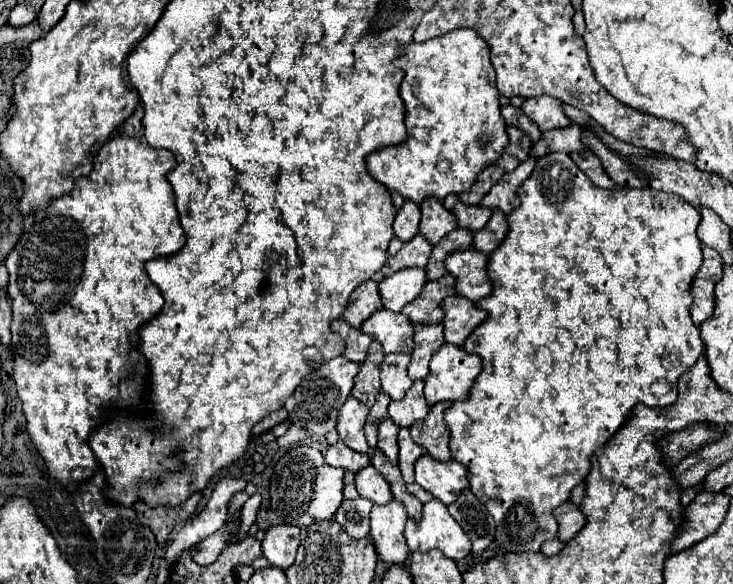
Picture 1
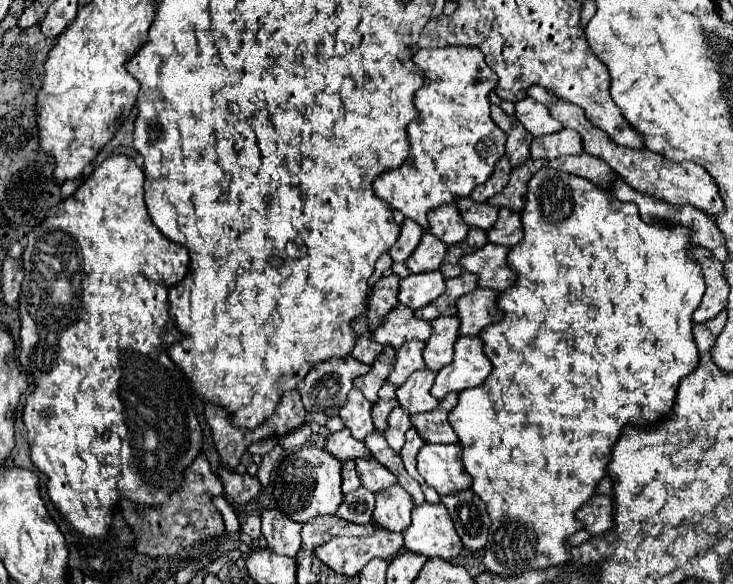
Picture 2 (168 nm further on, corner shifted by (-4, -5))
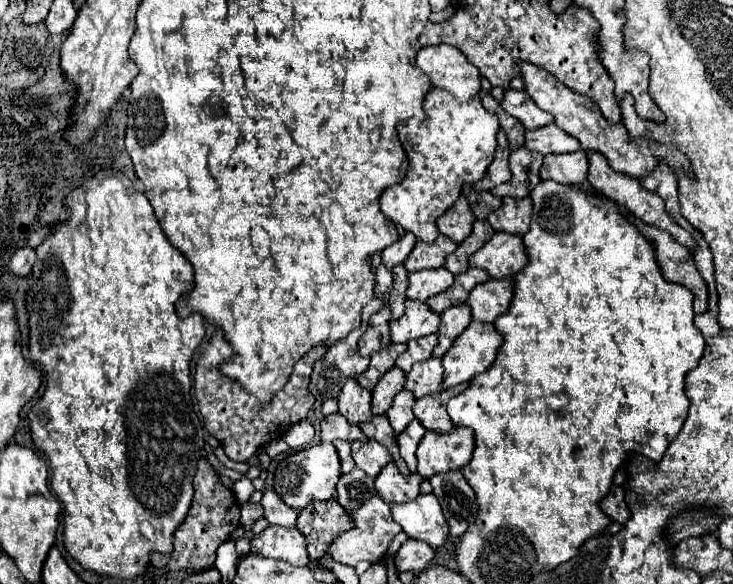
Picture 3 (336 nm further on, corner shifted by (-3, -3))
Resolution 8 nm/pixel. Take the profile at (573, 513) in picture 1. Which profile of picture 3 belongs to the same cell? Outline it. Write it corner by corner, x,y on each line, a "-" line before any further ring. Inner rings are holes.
613,485
606,499
602,501
602,509
618,523
626,523
630,519
630,507
626,503
626,493
623,486

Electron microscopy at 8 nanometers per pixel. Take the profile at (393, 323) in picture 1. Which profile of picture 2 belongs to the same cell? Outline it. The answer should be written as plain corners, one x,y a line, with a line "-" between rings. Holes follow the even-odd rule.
397,305
393,313
389,313
383,319
383,325
373,331
373,339
381,345
391,345
393,349
399,349
403,343
417,339
427,341
431,335
431,325
427,321
421,321
413,315
413,311
405,305

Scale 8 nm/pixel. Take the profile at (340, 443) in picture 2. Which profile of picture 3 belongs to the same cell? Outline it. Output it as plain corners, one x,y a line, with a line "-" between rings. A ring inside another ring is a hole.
332,413
328,417
324,417
324,421
320,423
322,427
322,441
332,443
334,439
344,439
344,441
362,441
366,443
366,435
362,435
362,429
354,423
350,423
346,417
342,417
340,413

